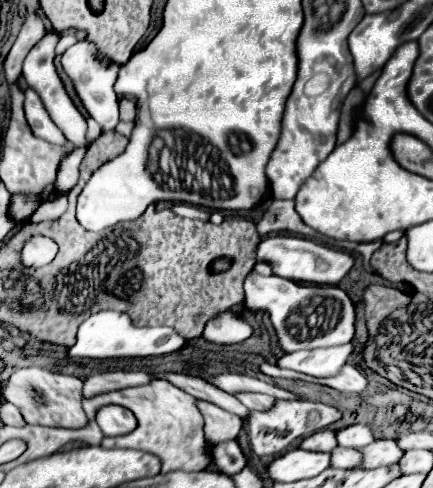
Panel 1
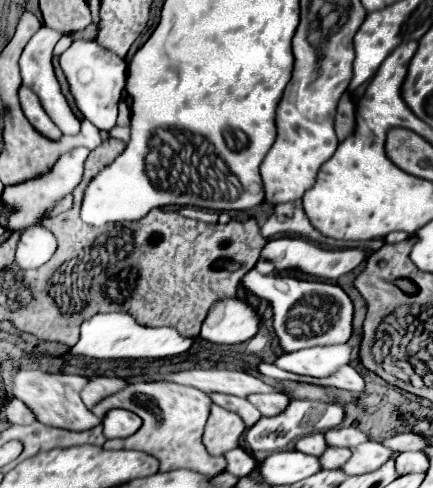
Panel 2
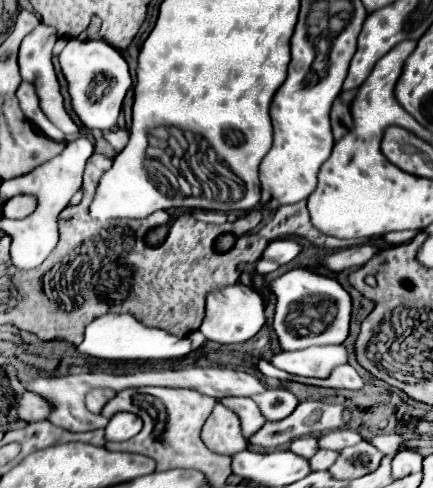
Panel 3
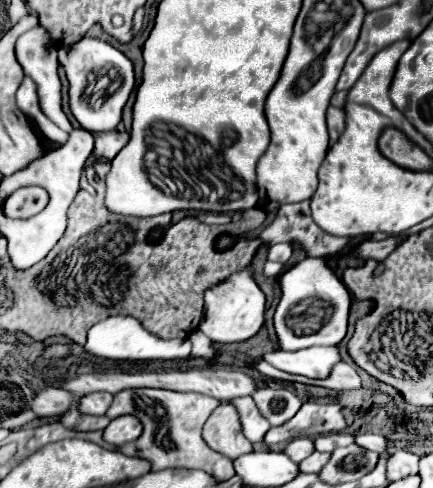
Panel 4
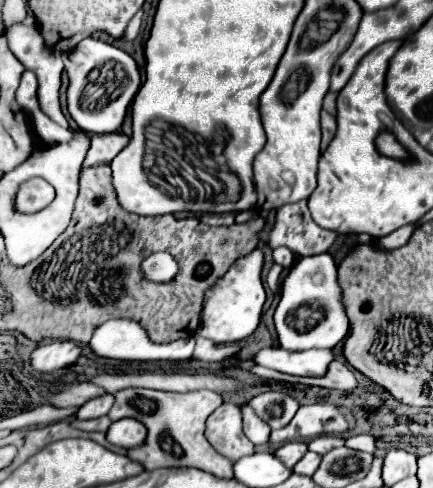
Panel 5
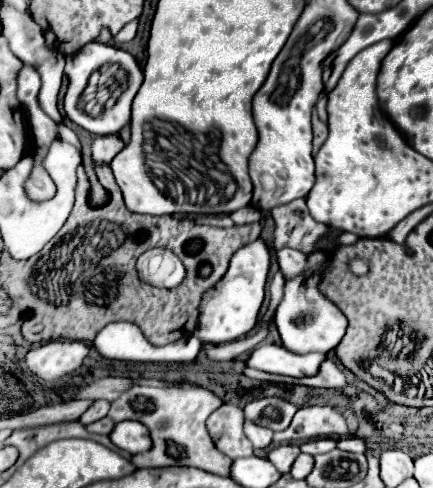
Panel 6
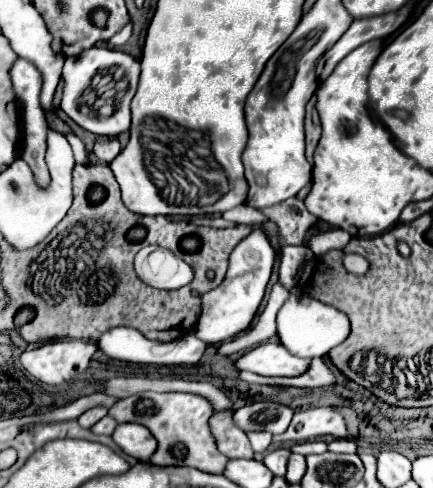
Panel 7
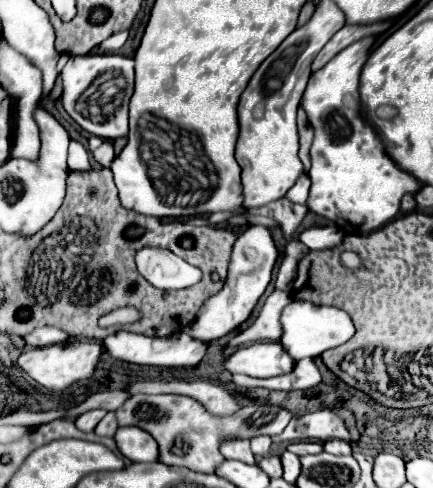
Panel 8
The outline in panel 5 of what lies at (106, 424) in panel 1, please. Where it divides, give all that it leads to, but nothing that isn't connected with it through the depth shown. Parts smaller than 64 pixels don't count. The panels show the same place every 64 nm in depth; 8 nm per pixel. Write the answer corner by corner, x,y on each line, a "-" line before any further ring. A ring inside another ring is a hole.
122,418
110,424
108,432
106,432
106,440
114,446
122,446
122,448
136,448
144,442
146,436
146,428
142,422
134,420
134,418

